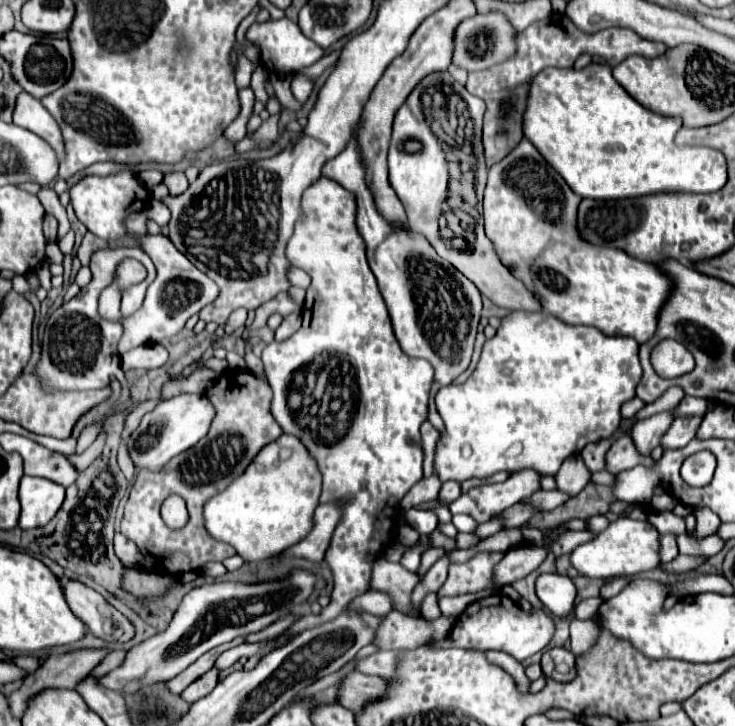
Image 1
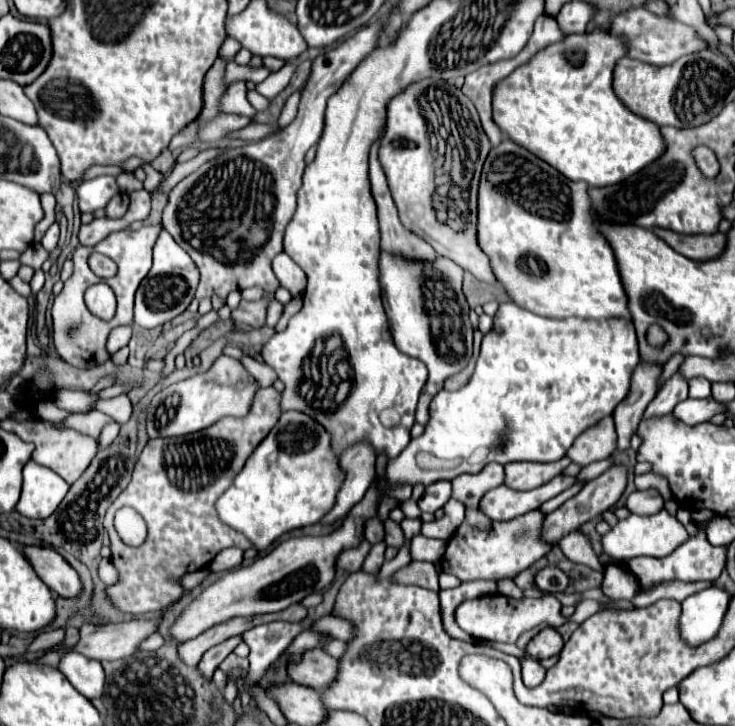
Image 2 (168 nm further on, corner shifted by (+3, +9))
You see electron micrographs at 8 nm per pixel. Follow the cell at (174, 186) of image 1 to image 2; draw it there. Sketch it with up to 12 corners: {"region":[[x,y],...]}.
{"region":[[169,149],[151,161],[153,169],[165,173],[175,163]]}

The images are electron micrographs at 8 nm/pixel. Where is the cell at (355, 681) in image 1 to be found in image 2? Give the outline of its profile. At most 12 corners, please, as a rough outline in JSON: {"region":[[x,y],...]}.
{"region":[[321,649],[287,667],[291,681],[323,691],[339,661]]}

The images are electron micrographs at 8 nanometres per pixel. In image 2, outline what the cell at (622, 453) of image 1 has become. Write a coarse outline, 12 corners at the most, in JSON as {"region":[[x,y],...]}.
{"region":[[639,361],[615,407],[619,451],[659,391],[663,365]]}

